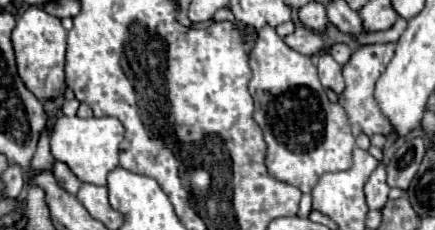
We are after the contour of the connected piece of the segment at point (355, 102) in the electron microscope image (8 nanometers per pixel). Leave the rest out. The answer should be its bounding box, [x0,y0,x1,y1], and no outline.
[339,42,395,136]

